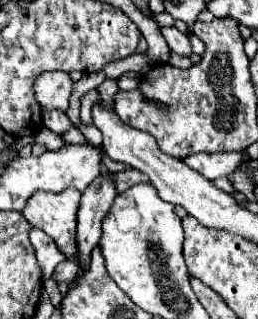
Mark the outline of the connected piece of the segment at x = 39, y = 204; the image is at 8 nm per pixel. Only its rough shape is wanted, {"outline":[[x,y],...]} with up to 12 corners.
{"outline":[[78,189],[36,193],[22,209],[26,221],[78,261]]}

